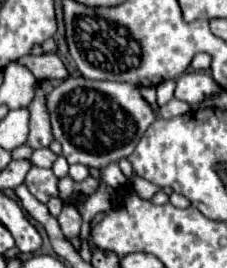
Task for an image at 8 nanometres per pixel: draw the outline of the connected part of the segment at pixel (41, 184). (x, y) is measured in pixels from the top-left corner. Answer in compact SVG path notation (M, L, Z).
M32 166L30 172L26 174L26 186L30 190L30 194L40 200L40 202L48 202L52 196L58 196L58 178L54 176L54 172L50 168L38 168Z

